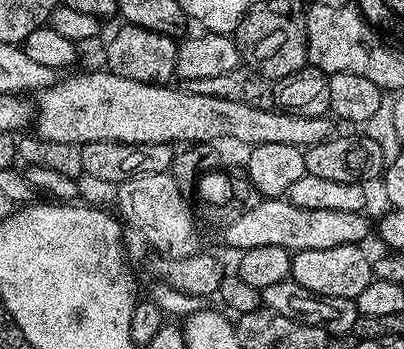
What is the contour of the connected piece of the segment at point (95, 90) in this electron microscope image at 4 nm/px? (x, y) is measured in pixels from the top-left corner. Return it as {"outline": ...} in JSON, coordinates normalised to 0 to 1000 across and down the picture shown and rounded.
{"outline":[[[267,198],[230,201],[223,212],[191,212],[183,223],[153,221],[149,229],[119,246],[116,255],[99,261],[87,281],[87,384],[89,393],[114,395],[116,401],[146,401],[146,413],[186,413],[188,418],[210,418],[220,407],[243,407],[245,401],[265,401],[267,407],[312,407],[314,413],[364,413],[366,407],[416,407],[421,413],[480,413],[480,410],[535,410],[537,395],[579,395],[587,407],[609,407],[609,421],[624,424],[639,418],[644,407],[651,413],[720,413],[723,418],[743,418],[762,424],[780,418],[792,407],[807,407],[809,398],[827,393],[829,358],[822,335],[807,332],[730,332],[713,327],[708,315],[671,312],[644,315],[641,309],[621,309],[621,298],[592,298],[572,287],[542,287],[532,275],[493,275],[490,269],[470,269],[465,255],[426,258],[426,244],[376,246],[374,241],[354,241],[344,229],[314,229],[304,218],[285,218],[272,212]]]}

